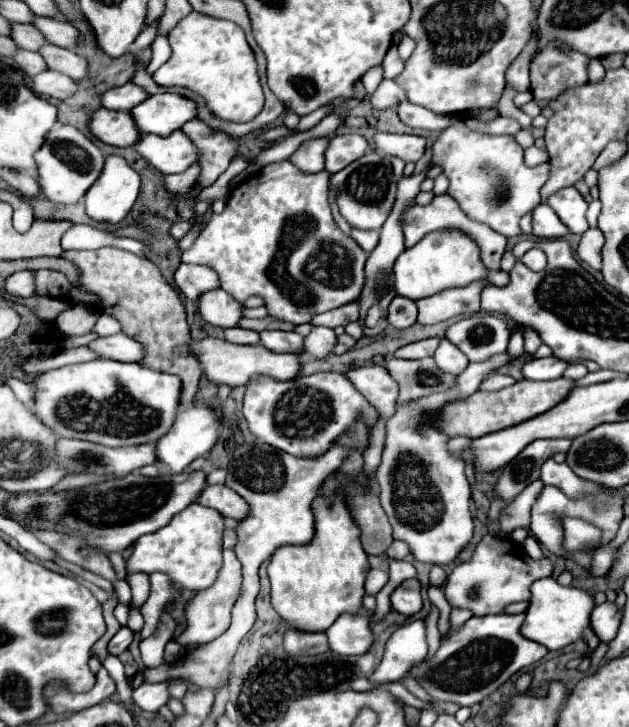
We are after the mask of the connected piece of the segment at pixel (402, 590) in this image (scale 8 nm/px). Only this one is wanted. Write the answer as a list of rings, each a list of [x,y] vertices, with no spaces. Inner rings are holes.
[[[408,579],[402,581],[394,591],[392,591],[392,609],[402,613],[402,615],[414,615],[422,609],[422,597],[420,597],[420,581],[418,579]]]

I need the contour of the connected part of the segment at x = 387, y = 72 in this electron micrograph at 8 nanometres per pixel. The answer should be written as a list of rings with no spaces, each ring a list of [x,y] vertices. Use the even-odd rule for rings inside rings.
[[[392,45],[382,61],[382,67],[384,67],[384,79],[394,79],[400,71],[402,71],[402,61],[398,57],[398,51],[396,51],[396,45]]]

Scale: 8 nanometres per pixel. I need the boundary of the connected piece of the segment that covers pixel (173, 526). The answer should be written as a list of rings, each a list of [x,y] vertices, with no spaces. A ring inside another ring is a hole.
[[[198,503],[188,505],[188,509],[176,513],[172,521],[152,535],[142,535],[136,539],[130,559],[126,561],[128,573],[164,573],[172,581],[176,591],[200,591],[208,589],[222,567],[222,531],[224,519],[214,509],[202,507]]]

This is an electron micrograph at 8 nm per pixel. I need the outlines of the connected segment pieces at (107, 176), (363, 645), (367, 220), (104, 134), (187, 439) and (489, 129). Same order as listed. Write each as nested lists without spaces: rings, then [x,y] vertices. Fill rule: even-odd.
[[[106,157],[102,175],[98,177],[98,181],[88,189],[88,193],[84,195],[84,203],[86,203],[86,215],[94,221],[100,223],[110,223],[110,225],[118,225],[132,209],[136,197],[140,191],[140,175],[122,159],[122,157]]]
[[[340,615],[328,629],[326,629],[330,651],[344,653],[344,655],[360,655],[368,651],[372,645],[372,631],[368,625],[368,615]]]
[[[368,151],[358,161],[350,163],[342,171],[330,177],[330,185],[336,189],[336,205],[340,215],[350,223],[350,227],[374,231],[380,229],[392,211],[396,199],[396,177],[392,173],[392,163],[376,151]]]
[[[100,107],[90,115],[88,127],[94,137],[114,147],[132,147],[140,137],[128,111],[108,111]]]
[[[198,407],[198,409],[184,409],[176,415],[176,425],[156,441],[156,457],[158,461],[172,473],[182,473],[194,459],[206,455],[218,439],[218,419],[212,409]]]
[[[498,117],[496,121],[490,121],[490,123],[478,123],[478,121],[470,121],[470,119],[466,119],[466,125],[470,127],[470,129],[474,129],[474,131],[482,131],[482,133],[492,133],[492,135],[516,135],[522,127],[520,127],[520,123],[516,121],[516,119],[512,119],[512,117]]]

